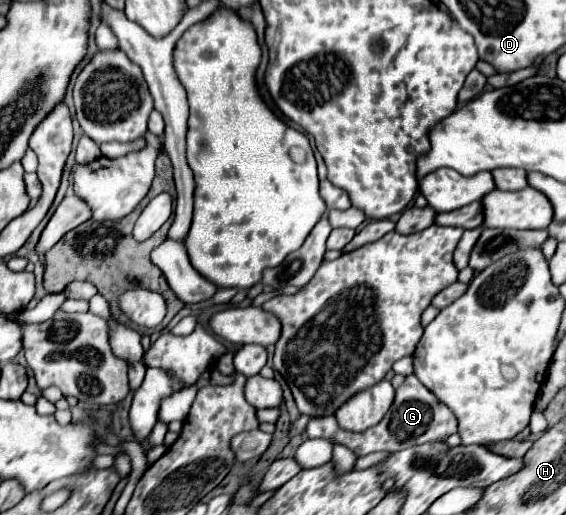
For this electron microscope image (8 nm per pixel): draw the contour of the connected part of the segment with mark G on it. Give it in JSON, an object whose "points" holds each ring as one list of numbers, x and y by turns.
{"points":[[413,374,407,376,403,386,397,390,395,402,389,408,389,412,385,414,385,418,369,430,359,432,359,434,345,432,335,422,335,416,315,418,305,428,305,434,309,438,325,438,331,444,343,444,349,450,353,450,357,456,367,456,377,450,399,452,399,450,413,448,413,446,419,446,425,442,443,442,447,436,455,434,455,432,457,432,457,418,453,416,453,412,445,404,437,402,437,398,433,398,433,394,429,394,429,390,425,390,425,386,421,386,421,382,417,382,417,378,413,378]]}

